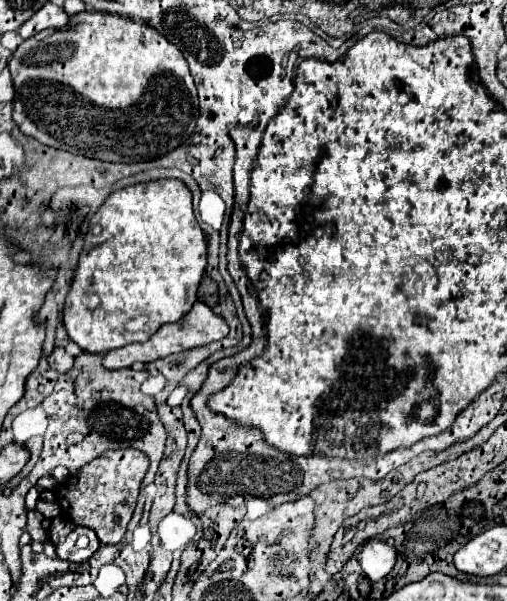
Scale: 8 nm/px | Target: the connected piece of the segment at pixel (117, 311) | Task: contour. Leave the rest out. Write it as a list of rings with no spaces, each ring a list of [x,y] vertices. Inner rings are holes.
[[[157,179],[113,191],[93,213],[93,223],[99,223],[103,231],[99,237],[85,235],[61,319],[71,341],[87,353],[103,355],[129,343],[147,341],[161,325],[179,321],[193,307],[207,265],[207,241],[193,215],[191,191],[179,179]],[[143,313],[149,319],[149,333],[127,333],[123,325]]]

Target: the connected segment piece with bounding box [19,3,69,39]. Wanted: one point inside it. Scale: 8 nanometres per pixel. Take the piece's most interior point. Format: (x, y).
(52, 16)

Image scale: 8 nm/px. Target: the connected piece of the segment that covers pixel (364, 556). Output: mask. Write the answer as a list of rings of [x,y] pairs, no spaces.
[[[371,539],[369,543],[365,543],[361,547],[359,563],[363,567],[363,573],[373,583],[377,583],[379,579],[383,579],[395,567],[395,563],[397,563],[397,547],[393,543],[387,543],[387,541]]]

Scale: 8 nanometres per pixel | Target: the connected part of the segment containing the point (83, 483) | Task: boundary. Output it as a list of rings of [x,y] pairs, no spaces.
[[[131,447],[107,451],[95,457],[91,463],[83,465],[83,469],[71,475],[69,481],[57,485],[61,511],[73,523],[93,529],[103,545],[119,543],[133,515],[137,495],[139,495],[139,485],[147,473],[147,467],[149,467],[147,455]]]

